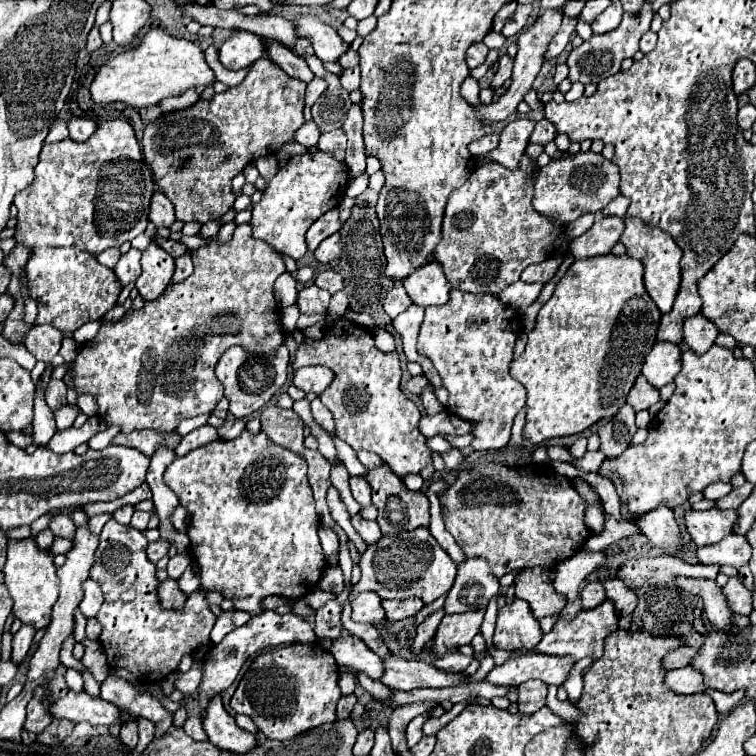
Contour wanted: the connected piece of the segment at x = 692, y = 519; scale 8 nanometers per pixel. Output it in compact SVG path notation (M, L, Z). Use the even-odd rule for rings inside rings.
M689 511L685 513L687 531L691 539L701 547L709 543L719 543L725 535L733 533L733 527L739 519L737 511Z

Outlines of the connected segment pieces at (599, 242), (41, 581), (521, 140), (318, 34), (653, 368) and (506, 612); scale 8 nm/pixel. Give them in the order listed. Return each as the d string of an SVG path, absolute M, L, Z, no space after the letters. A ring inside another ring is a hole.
M601 217L581 237L569 241L569 251L575 255L575 259L607 255L611 253L613 245L619 243L623 231L625 221L621 217Z
M9 539L7 563L5 563L5 585L13 599L13 613L23 623L31 623L41 629L51 623L51 607L57 601L57 565L53 563L51 549L41 549L35 539Z
M515 119L501 131L501 141L495 151L491 151L487 157L497 161L499 165L507 169L517 169L519 161L525 153L525 147L529 145L529 135L533 133L535 121L533 119Z
M301 17L295 25L301 37L311 39L315 55L321 61L339 61L339 57L349 49L349 43L345 43L335 29L321 23L317 17Z
M659 341L653 345L651 353L643 363L643 377L655 389L671 383L681 371L681 349L675 343Z
M515 599L511 605L499 609L497 627L495 627L495 645L507 651L531 651L541 641L543 633L539 621L533 617L529 603Z

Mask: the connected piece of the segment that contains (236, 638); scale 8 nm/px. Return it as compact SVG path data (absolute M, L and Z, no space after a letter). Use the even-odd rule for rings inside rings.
M263 611L255 617L249 619L249 623L245 623L243 627L231 631L219 645L213 647L213 661L211 665L205 669L203 673L203 681L199 685L199 691L201 691L201 709L205 709L207 701L225 691L237 677L241 665L247 661L247 657L255 655L257 651L269 647L269 645L283 645L283 643L315 643L315 633L313 633L313 627L299 615L295 613L285 613L285 615L279 615L275 611Z

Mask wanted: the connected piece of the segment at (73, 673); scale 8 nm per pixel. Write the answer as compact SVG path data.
M68 669L65 679L69 689L75 692L83 691L83 679L80 673L74 669Z

